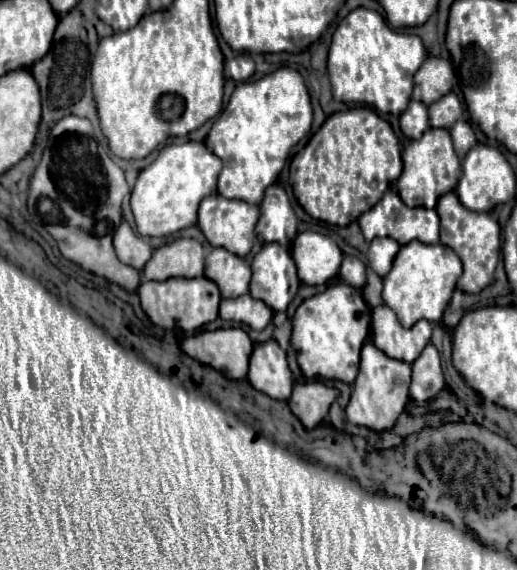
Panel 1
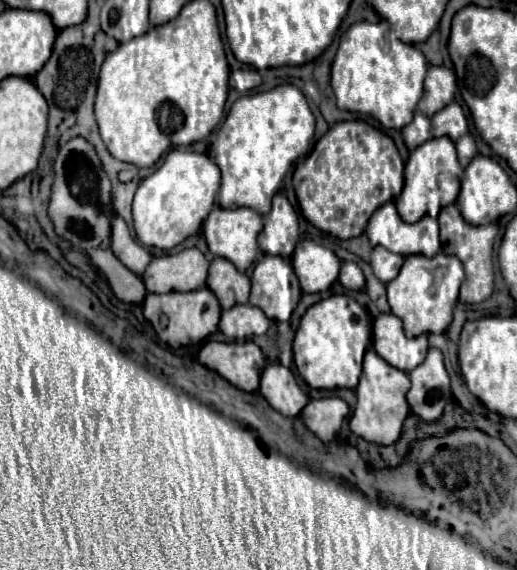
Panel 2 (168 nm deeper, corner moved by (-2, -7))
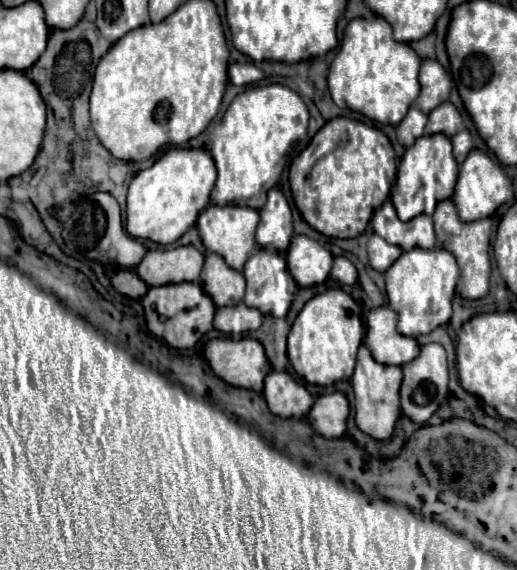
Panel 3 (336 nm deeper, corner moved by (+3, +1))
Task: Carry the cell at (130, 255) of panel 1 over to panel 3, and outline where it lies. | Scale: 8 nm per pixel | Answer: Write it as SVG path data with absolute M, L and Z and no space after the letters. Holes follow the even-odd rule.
M96 192L92 200L106 214L106 230L104 230L104 236L94 246L94 250L88 252L88 256L100 262L114 262L122 268L136 268L144 258L146 248L142 246L142 242L138 242L136 238L124 232L120 206L116 198L108 192Z

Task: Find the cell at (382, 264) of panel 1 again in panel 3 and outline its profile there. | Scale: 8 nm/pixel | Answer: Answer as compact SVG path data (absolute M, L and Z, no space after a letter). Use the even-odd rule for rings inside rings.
M372 234L368 240L368 257L369 263L374 270L386 272L398 258L402 250L394 244L388 244L384 238Z

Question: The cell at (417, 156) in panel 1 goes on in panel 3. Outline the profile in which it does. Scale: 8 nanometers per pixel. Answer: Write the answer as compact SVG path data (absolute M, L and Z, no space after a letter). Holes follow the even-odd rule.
M444 134L422 136L404 153L400 160L397 178L392 183L390 200L400 220L412 220L420 214L432 215L440 200L448 200L454 192L458 176L458 164L452 156L450 138ZM438 138L438 140L434 140Z

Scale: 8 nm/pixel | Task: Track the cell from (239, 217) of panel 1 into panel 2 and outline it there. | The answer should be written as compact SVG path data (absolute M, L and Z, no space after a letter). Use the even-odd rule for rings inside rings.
M215 206L209 216L205 218L203 222L203 236L207 240L207 246L209 250L215 254L215 256L221 256L221 258L227 258L235 264L235 268L239 272L245 272L257 252L259 252L259 246L257 246L257 234L261 232L263 228L263 220L261 220L261 214L251 210L251 208L235 208L235 210L225 210L221 206Z

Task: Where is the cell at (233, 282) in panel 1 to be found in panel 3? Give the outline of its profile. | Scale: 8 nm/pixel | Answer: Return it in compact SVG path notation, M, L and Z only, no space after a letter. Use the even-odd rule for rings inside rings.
M208 252L206 262L200 274L200 284L208 296L212 296L212 302L216 308L240 304L244 298L246 280L244 274L230 268L222 256Z

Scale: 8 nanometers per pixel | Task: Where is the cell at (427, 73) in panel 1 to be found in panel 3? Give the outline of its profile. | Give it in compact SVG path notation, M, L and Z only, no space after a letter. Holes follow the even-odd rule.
M422 60L420 68L420 96L416 98L414 106L420 108L424 114L430 114L436 106L448 100L452 88L452 79L446 70L440 66L438 60Z

